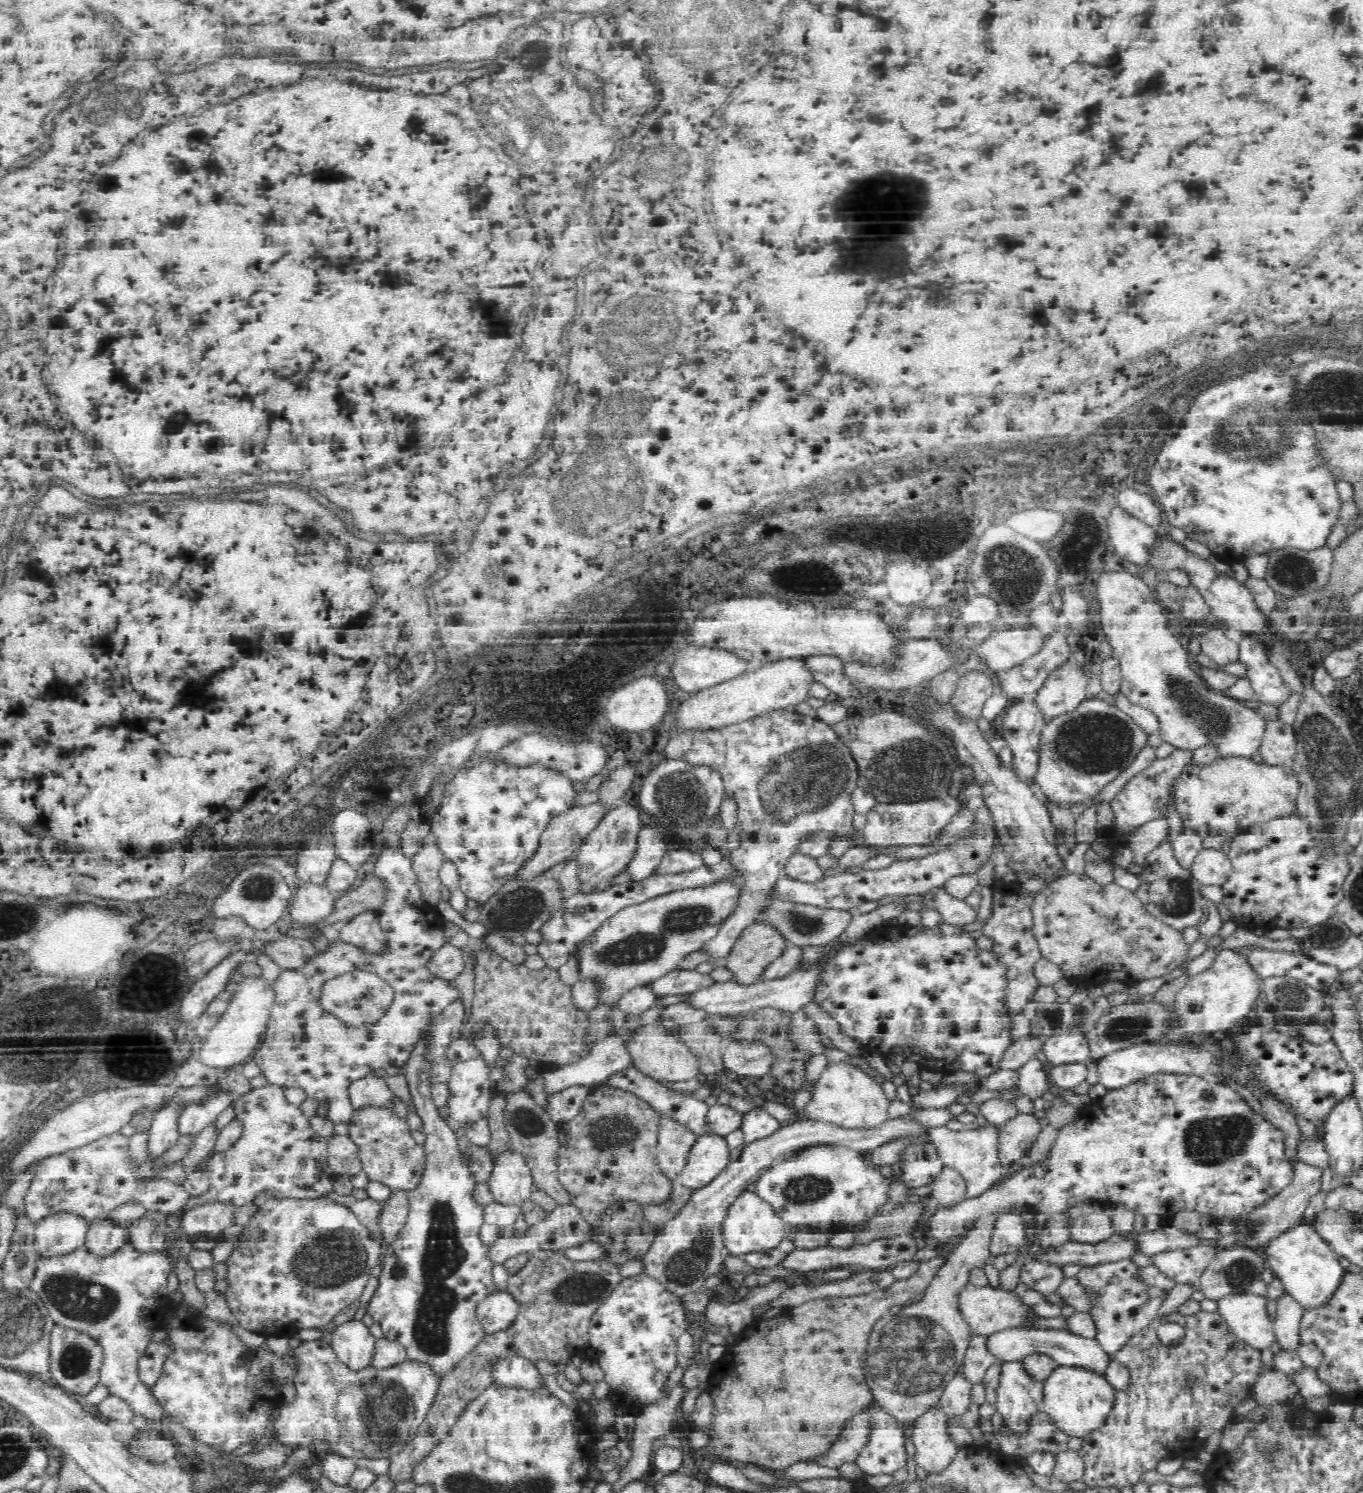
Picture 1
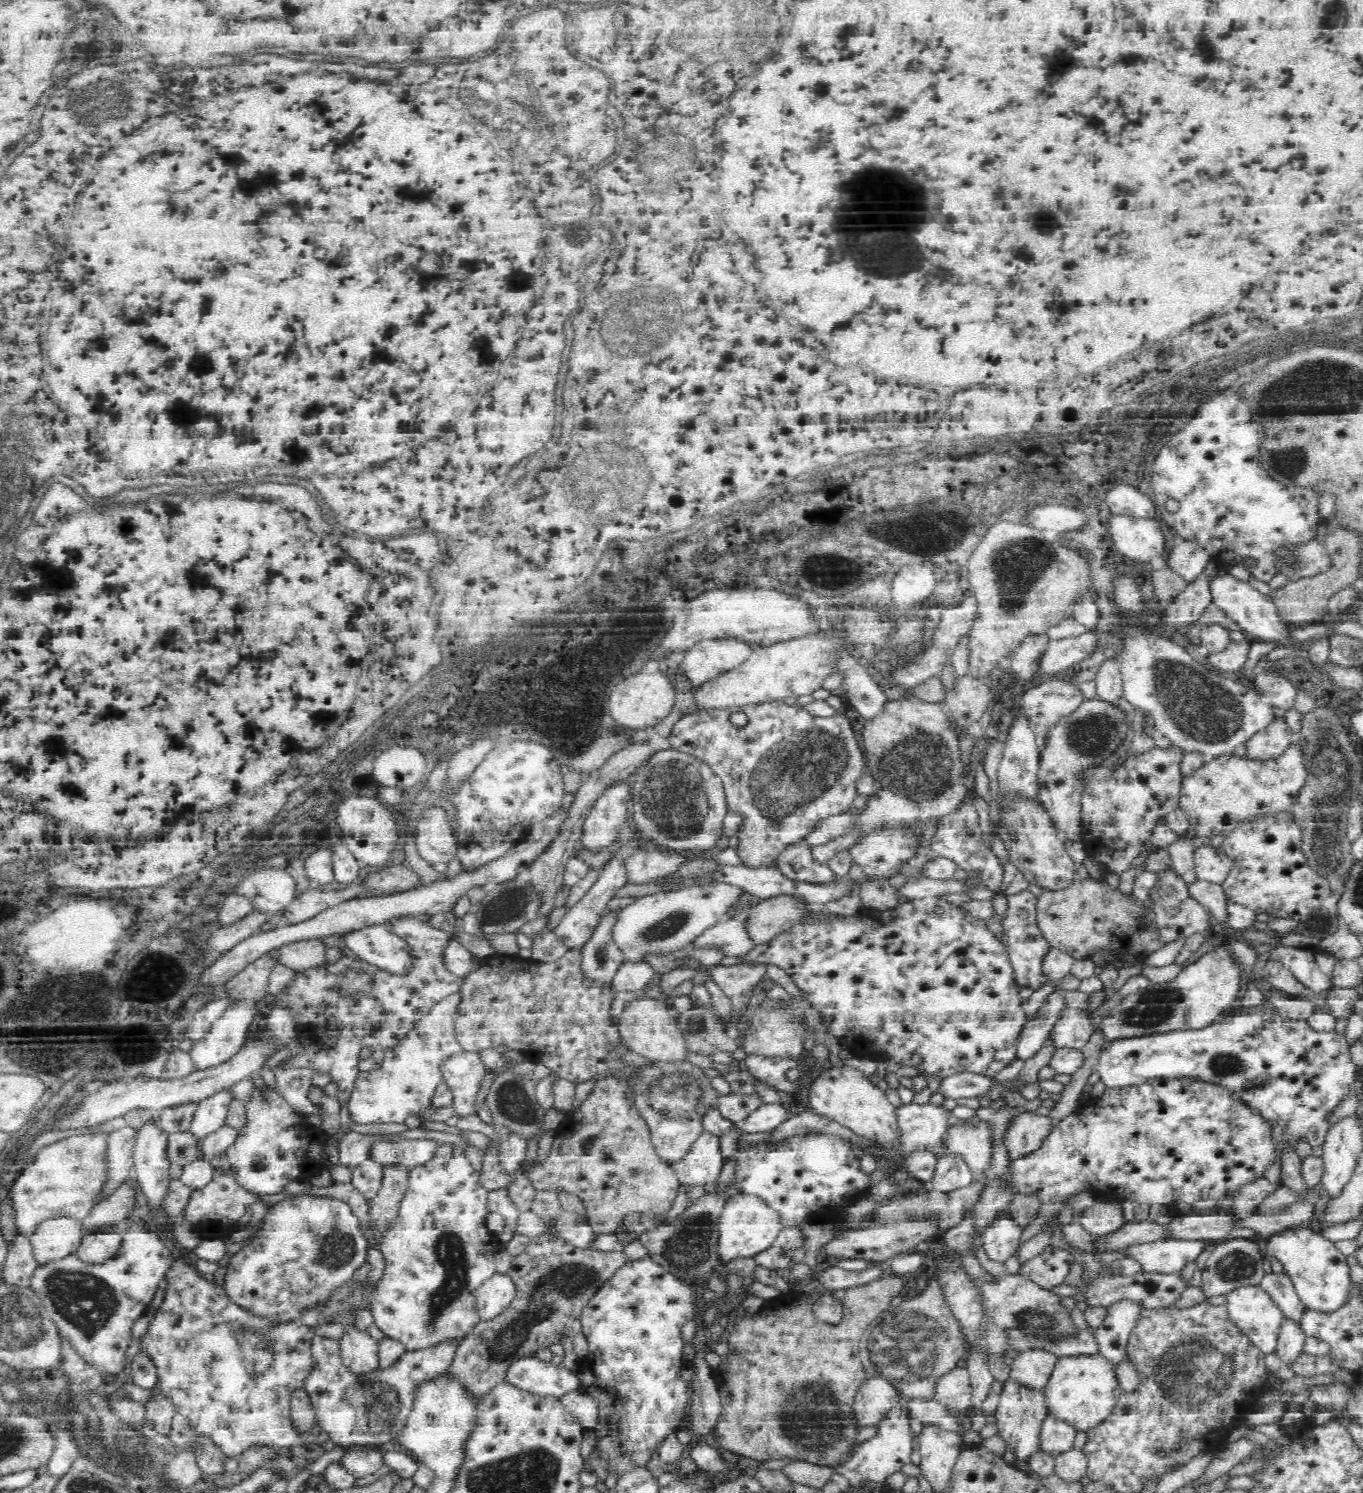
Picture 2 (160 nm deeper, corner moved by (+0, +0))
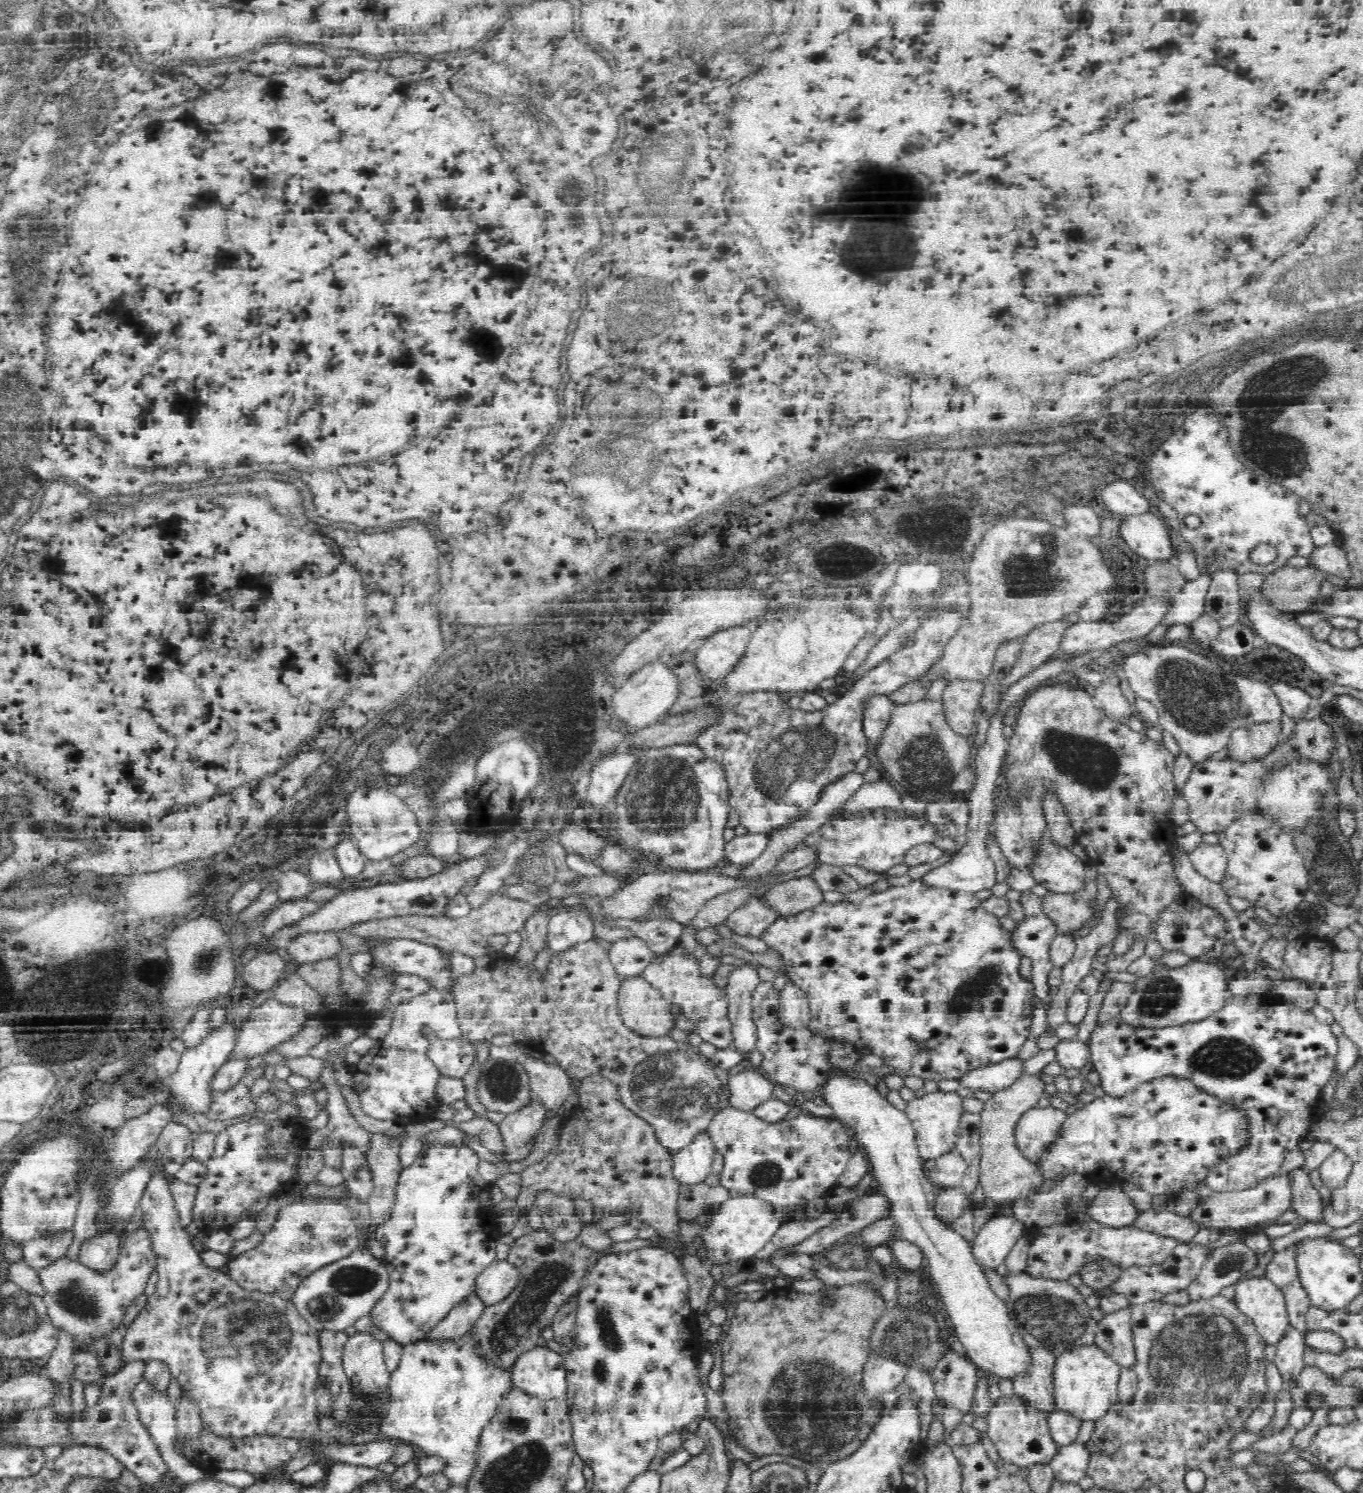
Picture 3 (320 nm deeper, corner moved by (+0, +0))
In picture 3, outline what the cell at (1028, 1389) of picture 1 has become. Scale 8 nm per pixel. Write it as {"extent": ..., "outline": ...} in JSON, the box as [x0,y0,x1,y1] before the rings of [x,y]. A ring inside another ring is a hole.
{"extent":[981,1393,1059,1469],"outline":[[[1017,1393],[1002,1395],[981,1423],[1001,1458],[1010,1459],[1016,1469],[1050,1463],[1059,1449],[1048,1430],[1047,1416],[1050,1412],[1034,1406],[1025,1397]]]}

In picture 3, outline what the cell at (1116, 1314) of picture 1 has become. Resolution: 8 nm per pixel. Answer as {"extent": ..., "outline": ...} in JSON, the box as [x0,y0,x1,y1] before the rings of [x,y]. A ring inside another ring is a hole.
{"extent":[1093,1306,1135,1367],"outline":[[[1126,1306],[1097,1322],[1093,1344],[1121,1367],[1132,1367],[1135,1360],[1132,1314],[1131,1307]]]}

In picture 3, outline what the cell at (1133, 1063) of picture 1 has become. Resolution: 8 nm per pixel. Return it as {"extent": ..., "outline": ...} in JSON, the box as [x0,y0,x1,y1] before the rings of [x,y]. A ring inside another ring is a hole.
{"extent":[1091,995,1342,1193],"outline":[[[1229,995],[1224,1006],[1217,1012],[1214,1013],[1210,1018],[1200,1022],[1193,1022],[1178,1026],[1169,1026],[1168,1028],[1161,1029],[1134,1029],[1127,1028],[1126,1025],[1120,1024],[1118,1017],[1114,1018],[1110,1022],[1103,1024],[1101,1027],[1096,1026],[1091,1034],[1091,1061],[1093,1062],[1094,1071],[1098,1072],[1101,1078],[1101,1086],[1103,1087],[1106,1095],[1112,1097],[1120,1097],[1124,1094],[1133,1090],[1134,1087],[1139,1084],[1154,1080],[1158,1077],[1164,1076],[1182,1076],[1182,1078],[1188,1078],[1194,1082],[1202,1090],[1210,1090],[1210,1094],[1216,1094],[1218,1098],[1226,1098],[1226,1102],[1238,1102],[1238,1106],[1246,1106],[1246,1110],[1250,1110],[1250,1123],[1253,1124],[1253,1142],[1254,1146],[1250,1149],[1246,1149],[1244,1154],[1238,1154],[1236,1158],[1232,1158],[1222,1164],[1222,1166],[1217,1166],[1217,1170],[1206,1185],[1210,1186],[1212,1192],[1214,1193],[1242,1193],[1245,1190],[1256,1189],[1258,1185],[1264,1185],[1265,1182],[1273,1181],[1274,1178],[1282,1178],[1285,1175],[1282,1172],[1282,1164],[1284,1164],[1284,1158],[1287,1152],[1292,1149],[1296,1149],[1300,1142],[1309,1138],[1309,1134],[1313,1129],[1313,1126],[1323,1118],[1322,1106],[1324,1105],[1324,1090],[1326,1087],[1334,1086],[1342,1072],[1338,1070],[1337,1058],[1339,1051],[1338,1039],[1330,1031],[1330,1025],[1318,1022],[1318,1019],[1314,1017],[1312,1011],[1302,1010],[1300,1007],[1294,1006],[1294,1004],[1274,1004],[1274,1002],[1262,1002],[1262,997],[1257,995],[1250,996],[1239,996],[1234,997]]]}

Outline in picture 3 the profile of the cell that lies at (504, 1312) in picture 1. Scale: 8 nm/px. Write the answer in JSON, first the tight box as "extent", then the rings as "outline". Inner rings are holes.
{"extent":[475,1260,518,1308],"outline":[[[507,1260],[496,1261],[476,1281],[475,1295],[484,1308],[502,1302],[518,1284],[518,1270]]]}

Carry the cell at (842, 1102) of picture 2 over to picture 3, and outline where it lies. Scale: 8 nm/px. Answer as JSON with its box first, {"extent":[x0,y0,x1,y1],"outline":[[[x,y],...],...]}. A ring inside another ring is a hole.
{"extent":[818,1072,1030,1379],"outline":[[[850,1072],[841,1076],[830,1075],[819,1088],[818,1095],[832,1108],[831,1118],[853,1131],[854,1144],[866,1149],[874,1169],[872,1174],[883,1194],[893,1202],[892,1218],[901,1228],[902,1237],[918,1246],[928,1260],[926,1275],[946,1312],[949,1324],[966,1350],[966,1358],[1002,1379],[1022,1374],[1030,1364],[1030,1357],[1028,1346],[1019,1335],[1018,1321],[1010,1319],[1004,1301],[988,1285],[986,1275],[982,1273],[981,1265],[969,1245],[950,1226],[934,1219],[932,1206],[937,1189],[925,1176],[914,1130],[906,1114],[892,1107],[876,1087]]]}

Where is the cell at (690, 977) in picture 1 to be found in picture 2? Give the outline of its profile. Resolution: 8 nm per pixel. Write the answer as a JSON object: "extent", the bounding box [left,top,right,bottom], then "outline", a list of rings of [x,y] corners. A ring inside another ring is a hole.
{"extent":[695,963,768,1010],"outline":[[[764,963],[753,965],[731,965],[723,967],[714,965],[709,968],[696,968],[695,972],[704,970],[710,982],[714,982],[726,996],[731,999],[732,1010],[743,1010],[746,1007],[744,996],[752,992],[752,988],[760,983],[768,972],[768,966]]]}

